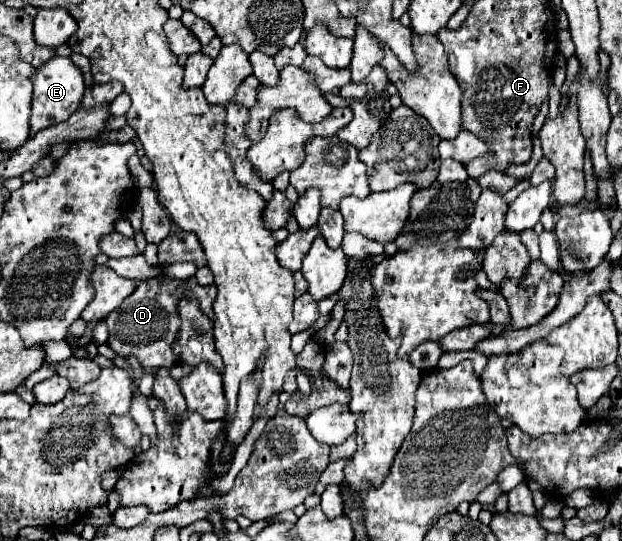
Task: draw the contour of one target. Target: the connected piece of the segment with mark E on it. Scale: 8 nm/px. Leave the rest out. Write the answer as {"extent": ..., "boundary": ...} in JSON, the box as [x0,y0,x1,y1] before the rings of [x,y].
{"extent":[30,56,84,132],"boundary":[[[54,56],[46,66],[36,68],[36,72],[30,76],[34,94],[32,94],[32,116],[30,116],[30,130],[38,132],[44,130],[46,126],[54,126],[58,122],[64,122],[74,114],[80,104],[82,104],[82,94],[84,94],[84,80],[82,72],[70,58],[64,56]]]}

